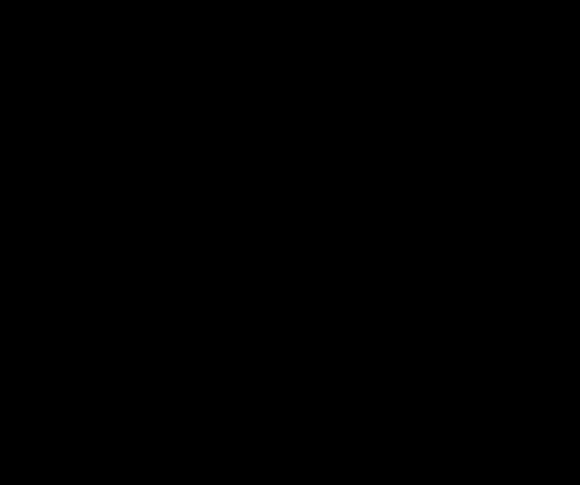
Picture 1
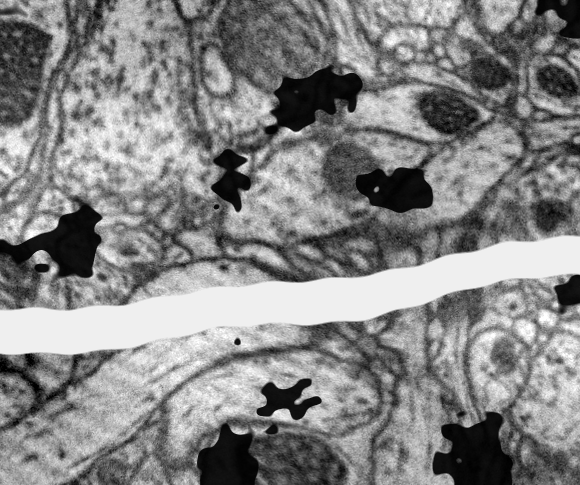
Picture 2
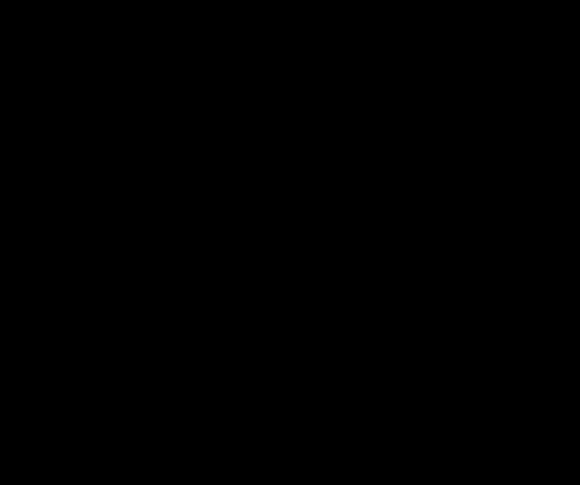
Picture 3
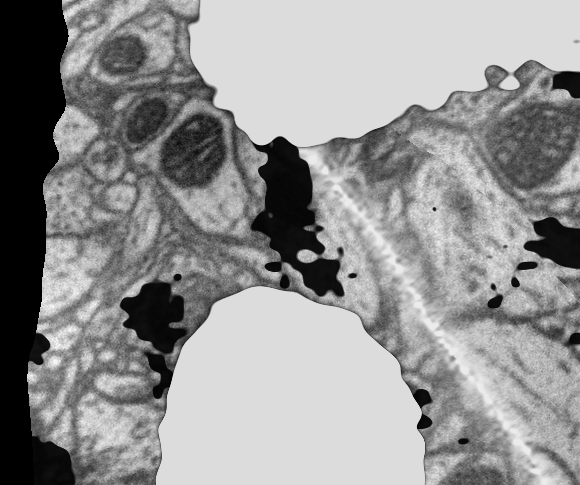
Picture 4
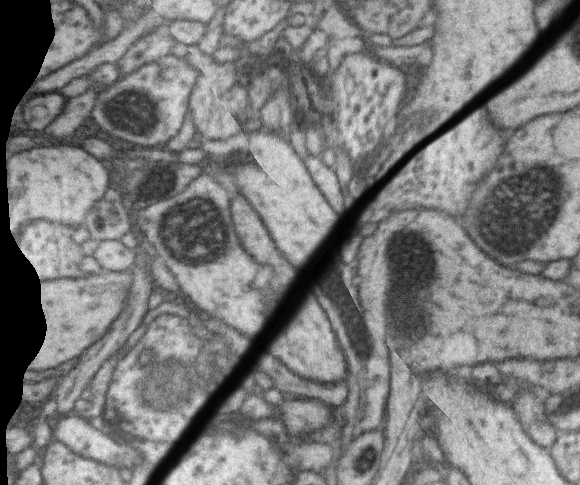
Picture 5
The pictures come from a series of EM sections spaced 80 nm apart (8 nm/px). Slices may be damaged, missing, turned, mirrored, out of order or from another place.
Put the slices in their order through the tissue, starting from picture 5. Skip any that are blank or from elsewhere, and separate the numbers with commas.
5, 4, 2

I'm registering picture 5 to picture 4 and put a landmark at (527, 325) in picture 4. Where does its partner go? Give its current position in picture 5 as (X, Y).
(467, 369)

